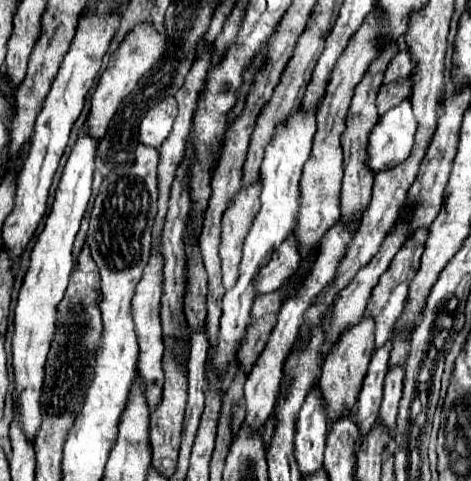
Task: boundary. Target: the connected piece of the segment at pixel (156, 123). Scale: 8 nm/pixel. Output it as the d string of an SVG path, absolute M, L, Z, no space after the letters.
M174 96L164 98L158 102L142 120L140 124L140 142L160 148L164 138L172 130L172 122L176 118L176 100Z

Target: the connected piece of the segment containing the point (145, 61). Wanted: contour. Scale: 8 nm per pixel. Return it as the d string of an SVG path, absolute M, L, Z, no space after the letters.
M140 22L128 32L128 36L122 40L118 50L112 54L112 58L106 66L106 72L102 74L98 88L92 94L92 110L88 116L88 132L92 136L102 138L106 134L106 128L108 128L114 112L118 110L118 106L122 104L126 94L130 94L130 90L134 90L138 80L154 66L154 62L158 62L158 58L162 56L162 50L166 50L166 32L164 30L158 32L152 22Z

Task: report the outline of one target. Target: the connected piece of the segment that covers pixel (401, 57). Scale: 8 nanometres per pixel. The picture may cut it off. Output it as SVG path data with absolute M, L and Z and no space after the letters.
M402 44L402 50L392 58L392 62L388 64L388 68L384 72L384 82L388 84L388 82L394 82L394 80L410 78L412 68L414 68L414 60L410 58L408 48Z

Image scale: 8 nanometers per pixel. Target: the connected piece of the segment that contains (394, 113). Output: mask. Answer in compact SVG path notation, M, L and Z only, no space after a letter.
M410 98L402 100L396 108L390 108L380 116L368 138L368 166L374 172L380 172L406 160L414 146L416 128L418 122L414 118Z

